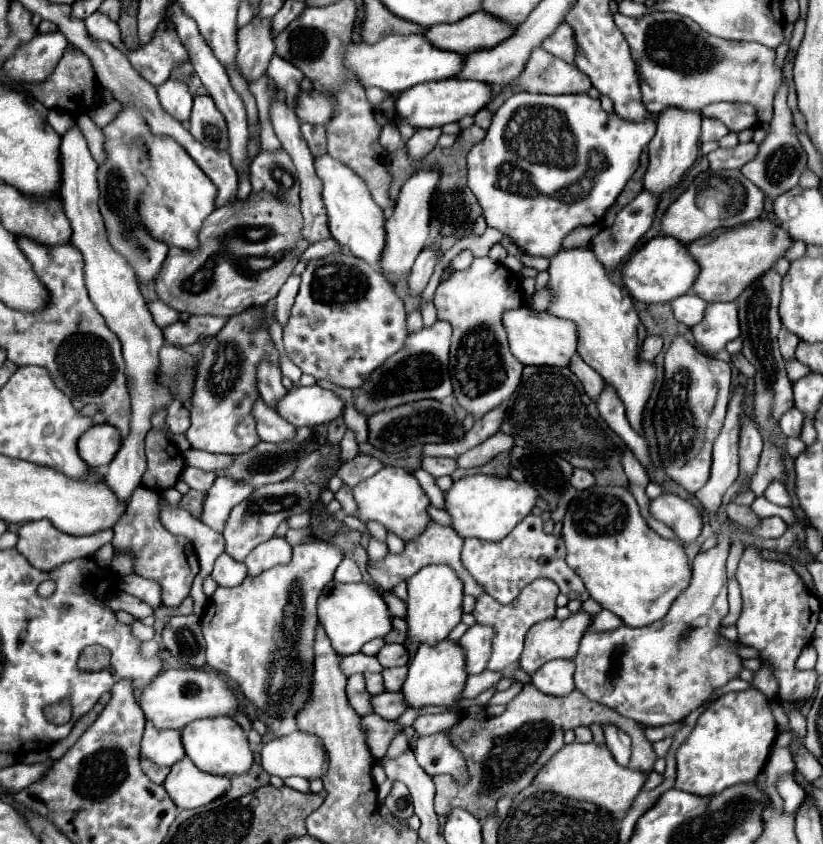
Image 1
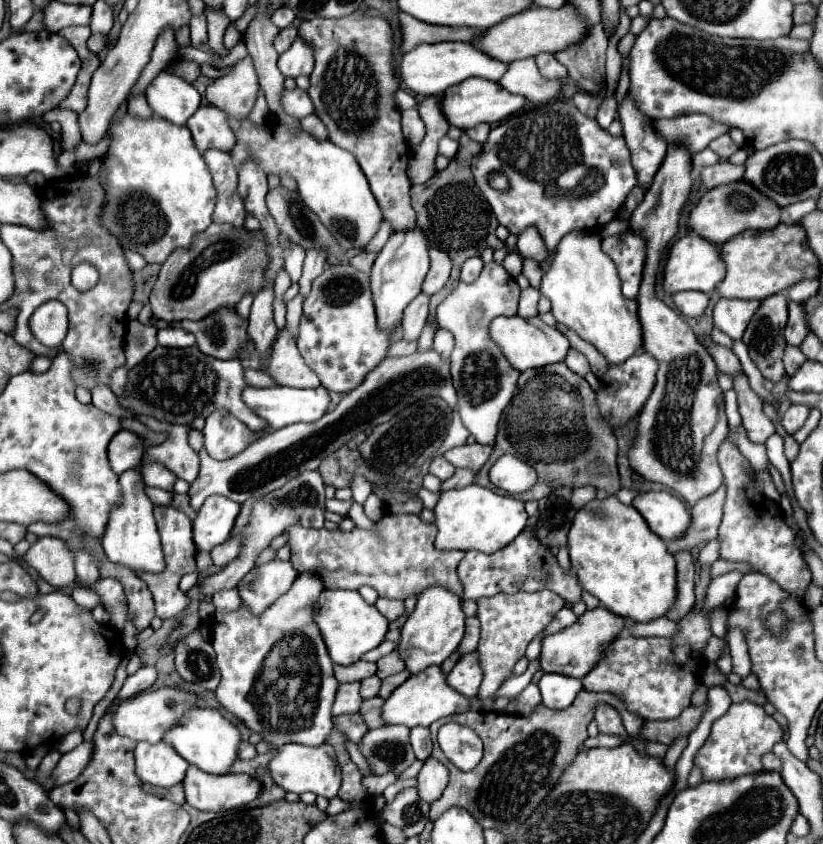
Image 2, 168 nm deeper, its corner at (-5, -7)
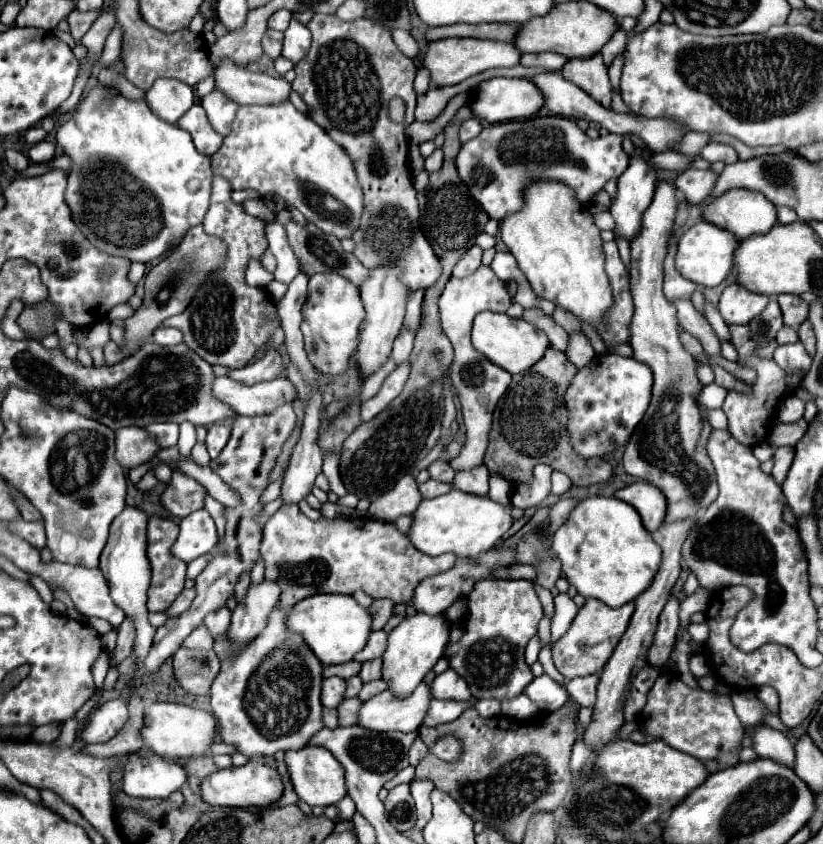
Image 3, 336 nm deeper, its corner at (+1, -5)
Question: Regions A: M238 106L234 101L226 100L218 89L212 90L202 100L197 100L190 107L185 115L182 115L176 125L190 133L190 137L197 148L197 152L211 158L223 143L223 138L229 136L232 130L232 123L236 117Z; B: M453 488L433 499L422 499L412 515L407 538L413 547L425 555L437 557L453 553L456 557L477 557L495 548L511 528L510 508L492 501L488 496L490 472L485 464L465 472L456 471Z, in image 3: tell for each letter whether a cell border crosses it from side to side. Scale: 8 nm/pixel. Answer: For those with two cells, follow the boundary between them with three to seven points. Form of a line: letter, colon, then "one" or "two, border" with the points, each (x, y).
A: two, border (199, 101), (199, 104), (206, 112), (209, 125), (223, 137)
B: two, border (453, 487), (472, 494), (487, 496)

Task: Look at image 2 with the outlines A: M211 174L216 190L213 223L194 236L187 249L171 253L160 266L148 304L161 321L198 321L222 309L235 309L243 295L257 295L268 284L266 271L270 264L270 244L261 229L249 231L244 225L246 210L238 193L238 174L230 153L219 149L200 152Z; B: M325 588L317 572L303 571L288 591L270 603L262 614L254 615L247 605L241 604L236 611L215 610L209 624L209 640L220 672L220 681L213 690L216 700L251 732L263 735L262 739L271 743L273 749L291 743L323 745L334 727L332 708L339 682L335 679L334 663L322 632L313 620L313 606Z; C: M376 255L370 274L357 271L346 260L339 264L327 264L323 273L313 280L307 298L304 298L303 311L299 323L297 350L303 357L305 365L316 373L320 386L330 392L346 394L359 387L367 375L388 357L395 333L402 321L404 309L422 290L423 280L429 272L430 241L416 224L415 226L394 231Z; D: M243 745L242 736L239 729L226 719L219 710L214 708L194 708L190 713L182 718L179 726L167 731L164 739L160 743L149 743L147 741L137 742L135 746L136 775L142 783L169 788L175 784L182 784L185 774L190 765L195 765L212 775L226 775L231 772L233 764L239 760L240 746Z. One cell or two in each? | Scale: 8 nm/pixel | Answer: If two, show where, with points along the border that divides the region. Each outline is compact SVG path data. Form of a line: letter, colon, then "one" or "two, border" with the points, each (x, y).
A: two, border (214, 222), (228, 222), (235, 226), (242, 226)
B: one
C: two, border (370, 274), (370, 291), (372, 293), (376, 323), (393, 333)
D: two, border (162, 741), (167, 742), (189, 763)

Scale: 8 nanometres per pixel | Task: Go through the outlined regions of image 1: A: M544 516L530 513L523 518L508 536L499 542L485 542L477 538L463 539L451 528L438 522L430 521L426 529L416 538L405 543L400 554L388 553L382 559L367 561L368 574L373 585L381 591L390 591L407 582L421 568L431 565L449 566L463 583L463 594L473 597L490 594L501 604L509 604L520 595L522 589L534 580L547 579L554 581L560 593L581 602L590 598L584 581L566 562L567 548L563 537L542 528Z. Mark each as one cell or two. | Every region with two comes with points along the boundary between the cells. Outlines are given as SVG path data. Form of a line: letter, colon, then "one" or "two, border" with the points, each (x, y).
A: two, border (464, 539), (460, 551), (461, 564), (485, 592)

